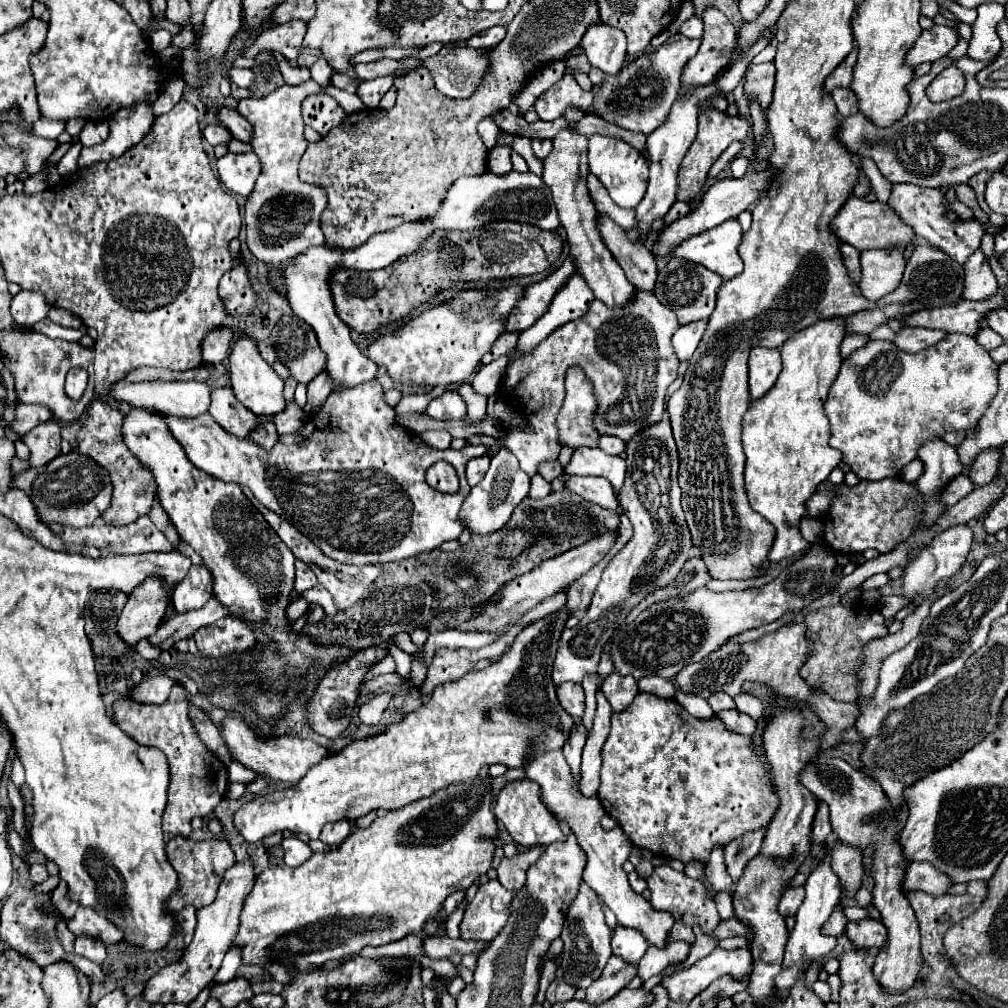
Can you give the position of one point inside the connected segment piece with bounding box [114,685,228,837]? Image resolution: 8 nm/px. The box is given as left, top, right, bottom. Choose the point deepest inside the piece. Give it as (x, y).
(198, 782)

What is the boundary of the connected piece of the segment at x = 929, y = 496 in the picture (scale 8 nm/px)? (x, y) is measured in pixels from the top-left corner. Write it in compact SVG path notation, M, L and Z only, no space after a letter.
M932 439L924 443L918 451L918 459L924 463L924 473L916 485L926 501L926 517L918 529L924 529L944 513L944 505L938 501L938 493L950 479L964 471L964 465L958 459L956 447L948 445L944 439Z

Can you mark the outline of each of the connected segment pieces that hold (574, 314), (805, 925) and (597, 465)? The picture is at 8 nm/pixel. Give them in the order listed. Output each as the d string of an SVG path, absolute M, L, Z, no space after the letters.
M580 273L572 275L562 285L562 289L556 293L556 297L552 299L550 309L530 329L520 333L518 349L522 353L534 349L554 329L558 329L558 325L564 325L568 321L574 321L574 319L582 317L592 301L594 301L594 293L592 293L592 289L588 289L584 277Z
M826 851L826 855L818 861L816 869L808 875L804 887L806 887L806 897L804 897L798 913L796 913L796 925L794 925L790 941L786 945L784 971L776 977L776 987L778 987L778 993L782 997L788 995L788 989L794 985L796 975L798 975L798 971L802 967L810 967L816 959L826 957L834 949L834 945L836 945L836 937L820 933L820 927L830 917L830 913L834 911L834 907L840 903L840 895L842 895L842 885L838 881L838 875L830 869L830 851Z
M580 447L578 453L572 455L572 461L564 469L566 473L576 473L576 475L596 475L604 477L612 483L614 491L618 491L624 483L624 473L626 473L626 463L620 457L606 455L598 447Z

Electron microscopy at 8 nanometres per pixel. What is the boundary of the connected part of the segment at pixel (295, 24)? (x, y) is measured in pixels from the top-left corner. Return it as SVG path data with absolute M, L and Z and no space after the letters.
M290 21L284 25L276 25L270 31L262 31L258 41L250 49L244 49L242 55L252 59L256 53L268 49L268 51L280 51L288 59L296 59L300 55L304 33L306 33L304 21Z

